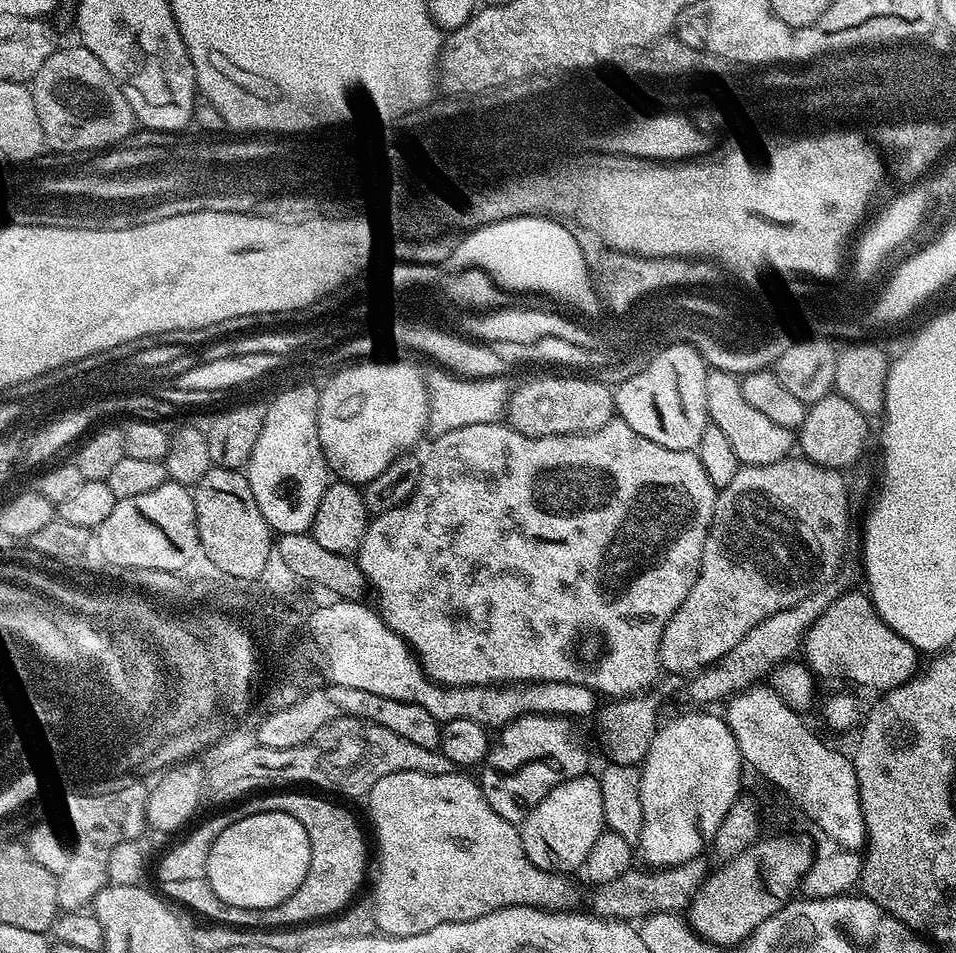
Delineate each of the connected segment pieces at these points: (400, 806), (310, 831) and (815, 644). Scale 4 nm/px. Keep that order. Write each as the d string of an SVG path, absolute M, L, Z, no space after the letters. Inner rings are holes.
M457 770L450 774L414 774L413 772L399 772L398 774L390 774L386 778L382 778L378 782L374 782L374 786L368 792L366 803L368 803L368 812L372 815L372 824L376 827L376 844L380 847L380 873L376 876L376 900L374 899L374 911L376 913L376 926L383 935L386 936L413 936L414 934L422 934L426 930L430 930L439 924L449 924L450 922L458 922L459 920L473 920L479 916L485 916L495 910L495 908L512 908L513 906L526 906L527 908L542 908L545 910L576 910L581 907L580 904L580 888L572 881L573 877L568 874L559 872L547 872L538 866L534 866L534 862L530 862L530 858L526 858L526 850L520 841L520 829L517 825L510 823L506 818L502 818L498 814L494 814L494 810L490 806L490 802L486 802L486 798L482 794L479 783L475 779L472 780L471 775L465 774L463 771Z
M276 790L271 794L253 795L232 806L232 816L238 816L240 820L252 816L255 812L290 814L290 818L298 818L298 822L302 822L306 838L310 838L312 861L306 878L302 878L302 886L298 886L298 890L294 890L294 894L278 906L251 909L250 924L253 929L284 930L289 926L323 922L343 912L353 903L352 895L359 890L360 883L364 880L364 867L368 864L368 848L364 845L364 832L356 825L355 818L342 805L335 802L340 803L308 790Z
M849 590L844 592L814 622L804 636L802 660L812 671L813 677L837 676L848 679L852 684L873 688L876 694L888 692L902 686L915 676L922 664L921 653L917 652L906 638L902 638L876 612L867 591Z

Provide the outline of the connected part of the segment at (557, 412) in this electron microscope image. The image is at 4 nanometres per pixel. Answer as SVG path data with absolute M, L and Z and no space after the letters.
M540 376L509 395L507 423L527 436L581 436L597 432L614 418L616 397L609 385L595 378L578 376Z

